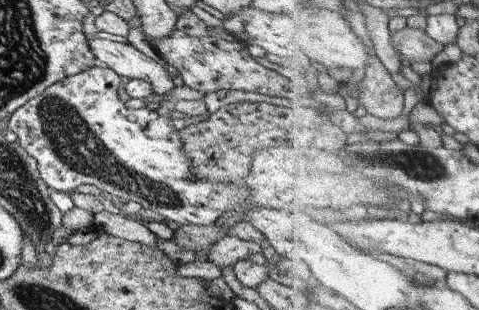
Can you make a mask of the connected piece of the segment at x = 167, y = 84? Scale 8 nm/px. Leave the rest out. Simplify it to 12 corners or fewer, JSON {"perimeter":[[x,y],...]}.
{"perimeter":[[88,36],[98,64],[150,83],[155,95],[174,86],[166,70],[128,42]]}

